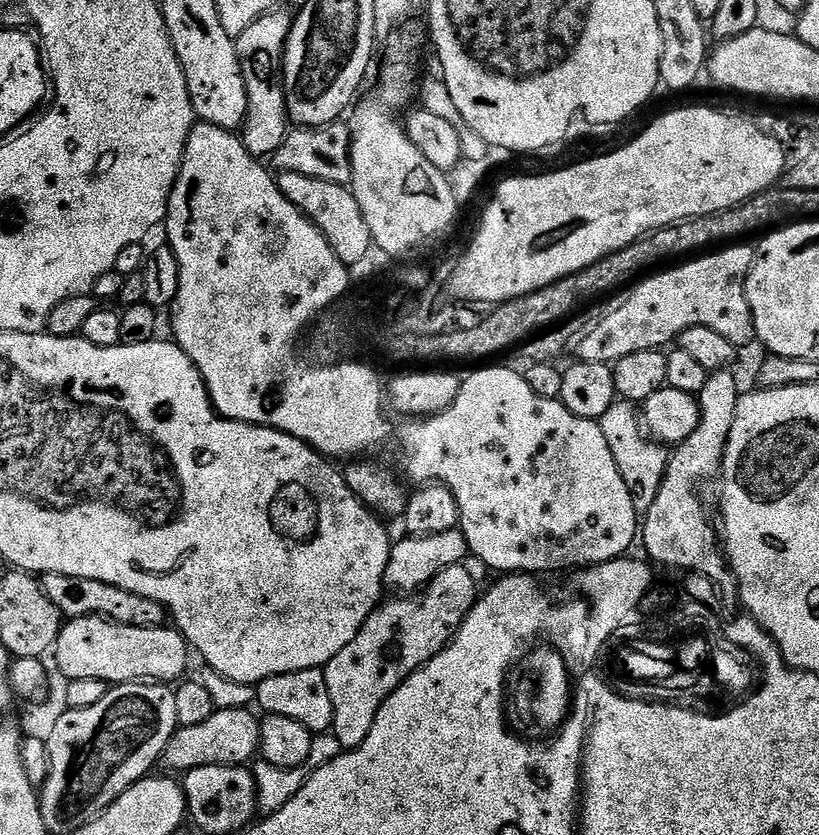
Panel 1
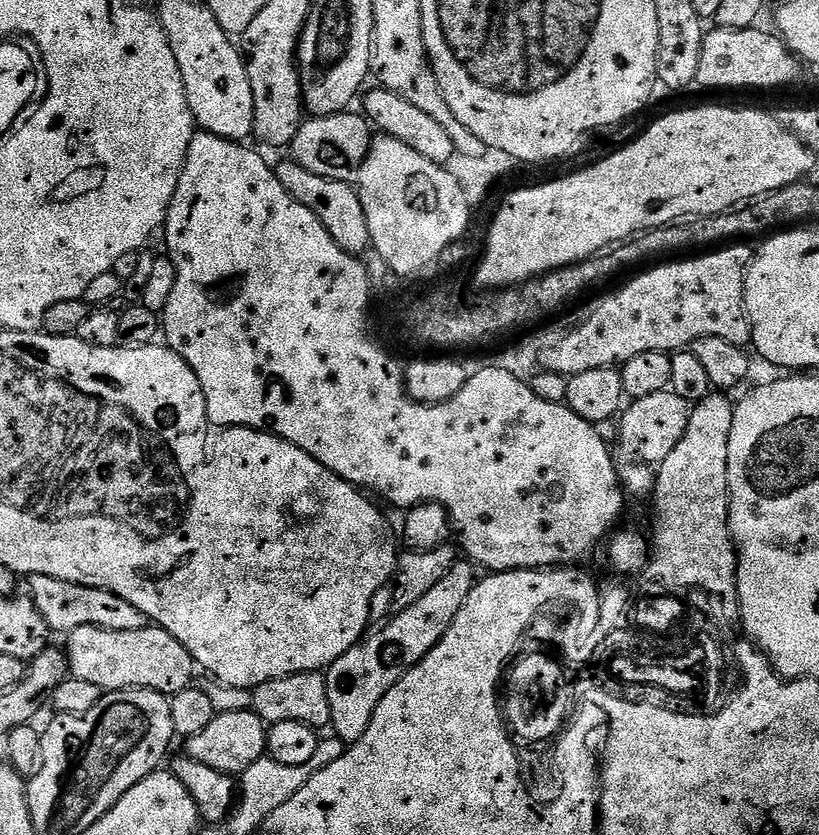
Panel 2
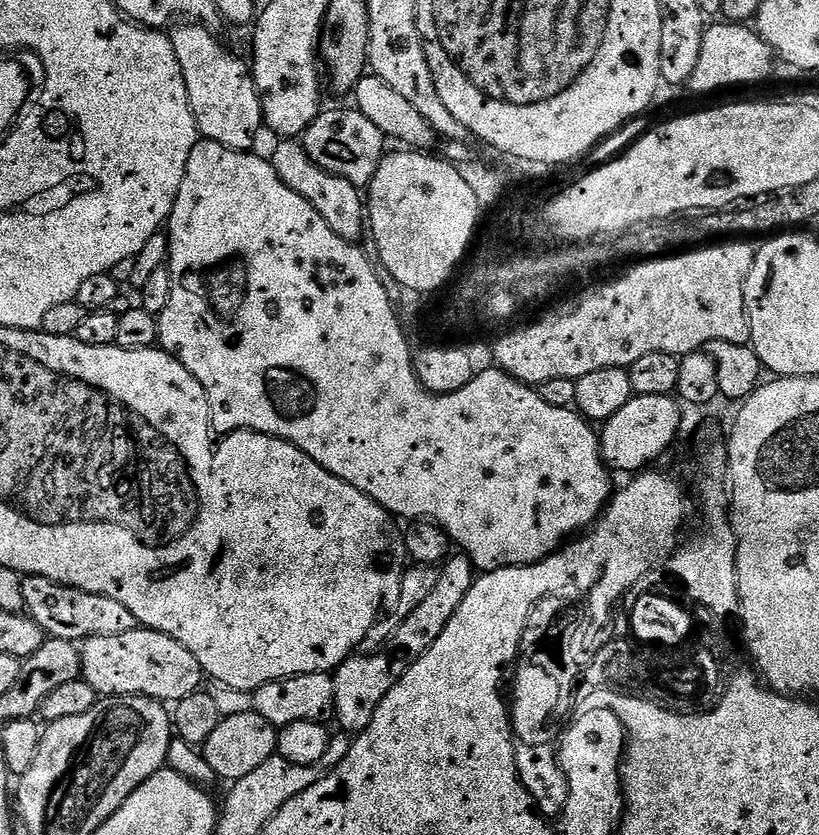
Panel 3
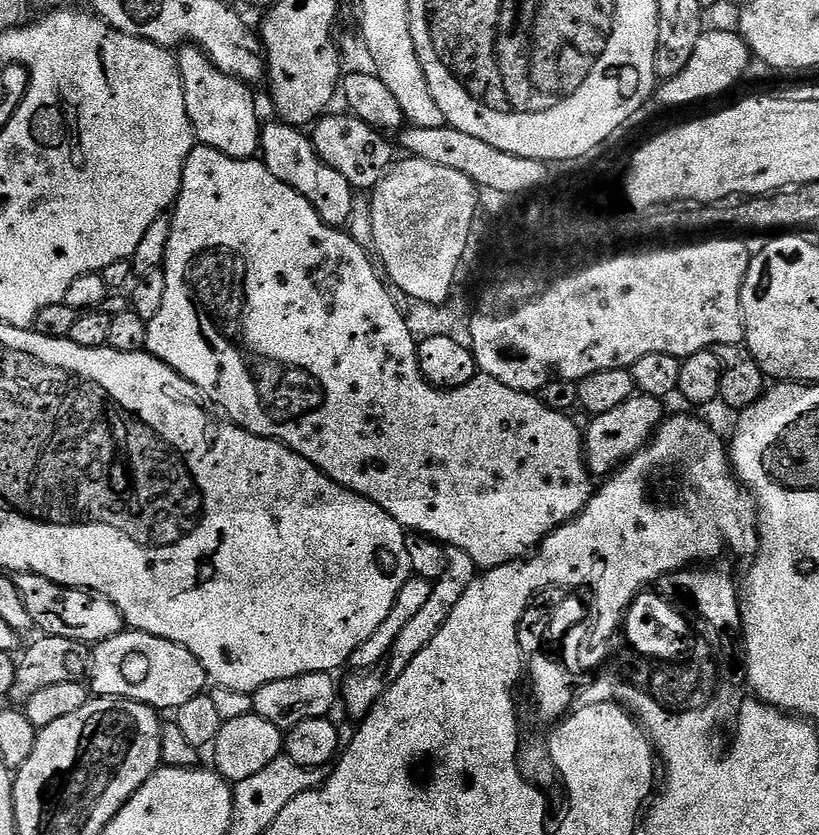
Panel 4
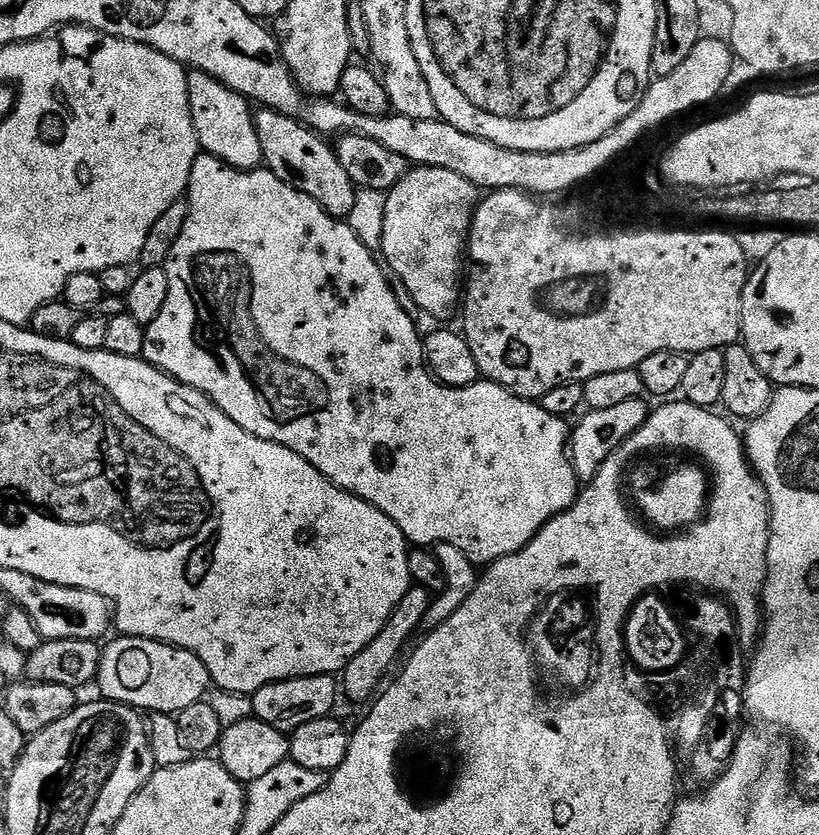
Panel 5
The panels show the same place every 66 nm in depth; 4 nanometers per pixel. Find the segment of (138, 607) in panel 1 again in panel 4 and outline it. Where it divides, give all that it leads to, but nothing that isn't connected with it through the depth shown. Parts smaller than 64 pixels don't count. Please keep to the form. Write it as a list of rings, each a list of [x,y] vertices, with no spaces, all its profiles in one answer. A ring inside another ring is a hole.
[[[18,572],[14,576],[18,586],[18,594],[22,594],[22,603],[30,614],[33,625],[45,636],[58,638],[74,638],[78,642],[95,646],[106,638],[114,638],[125,631],[124,616],[106,598],[97,592],[87,592],[84,588],[71,588],[50,582],[50,578],[39,576],[33,572]]]

